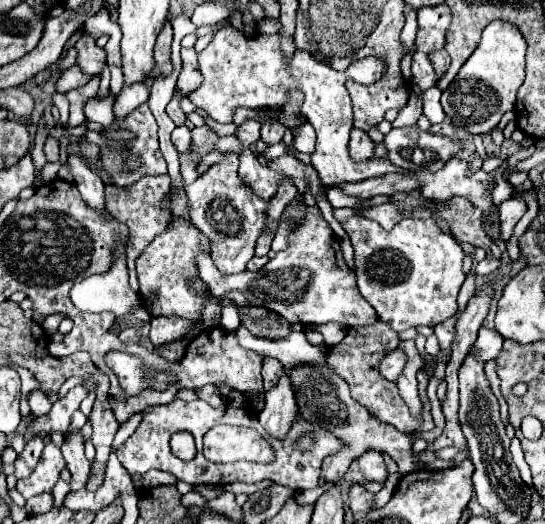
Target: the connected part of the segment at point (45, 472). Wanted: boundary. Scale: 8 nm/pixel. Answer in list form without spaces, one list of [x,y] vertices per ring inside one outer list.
[[[47,442],[45,444],[45,450],[41,454],[41,460],[35,466],[35,470],[31,472],[31,476],[29,478],[23,478],[23,480],[17,480],[19,494],[25,500],[29,500],[33,496],[51,492],[53,486],[57,484],[59,474],[61,474],[63,468],[65,468],[65,460],[61,456],[59,446],[55,446],[53,442]]]

